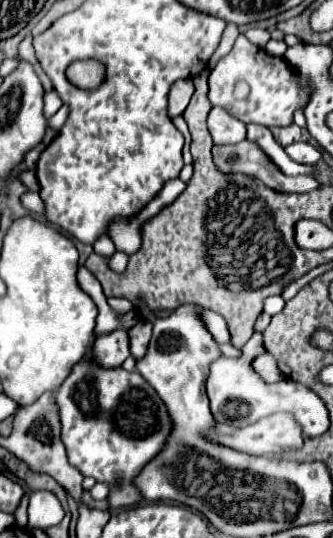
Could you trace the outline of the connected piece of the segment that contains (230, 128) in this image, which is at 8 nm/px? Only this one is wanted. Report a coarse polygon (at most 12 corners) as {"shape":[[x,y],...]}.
{"shape":[[225,109],[209,113],[213,143],[239,143],[245,139],[245,123]]}

